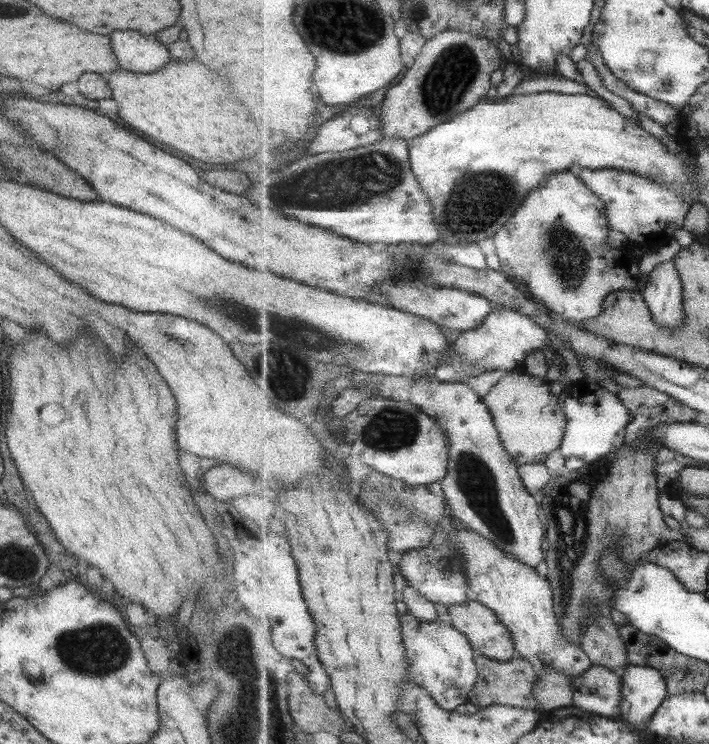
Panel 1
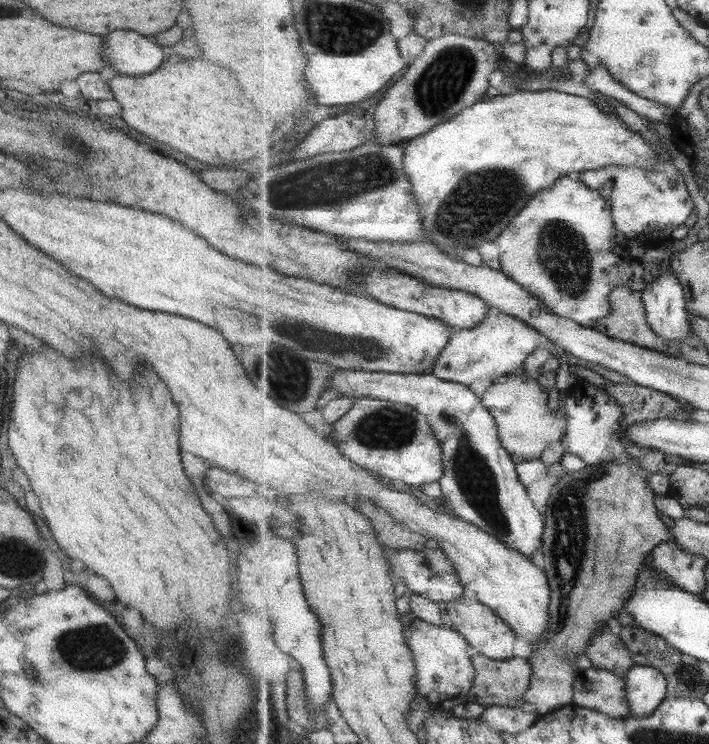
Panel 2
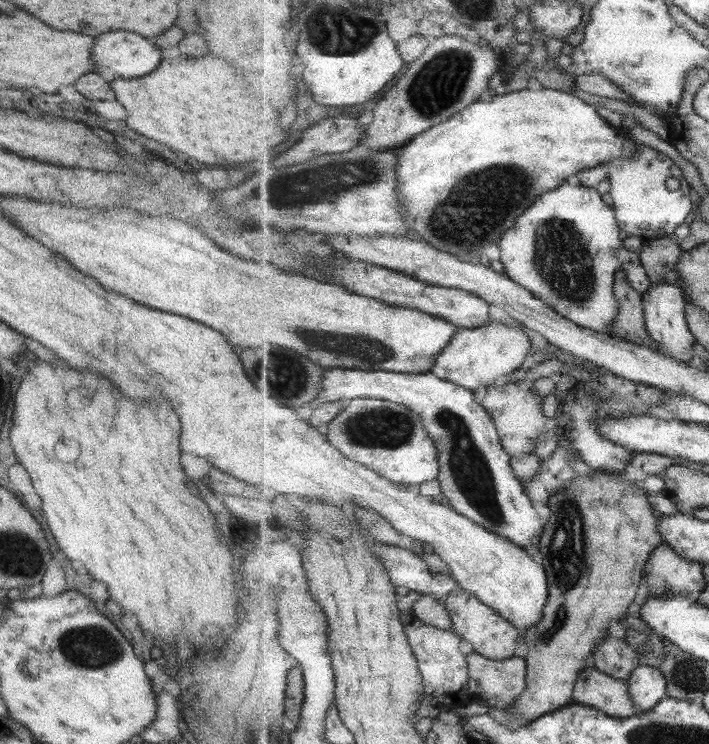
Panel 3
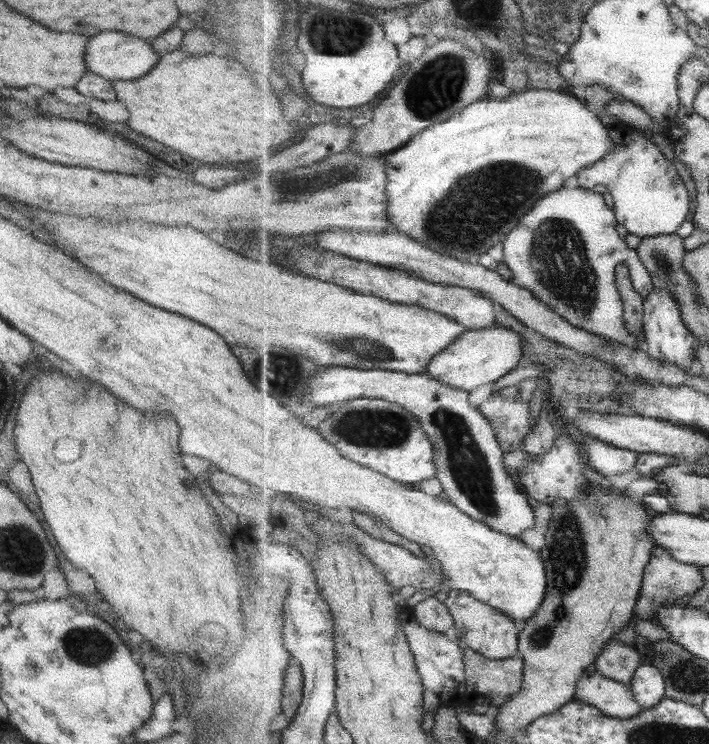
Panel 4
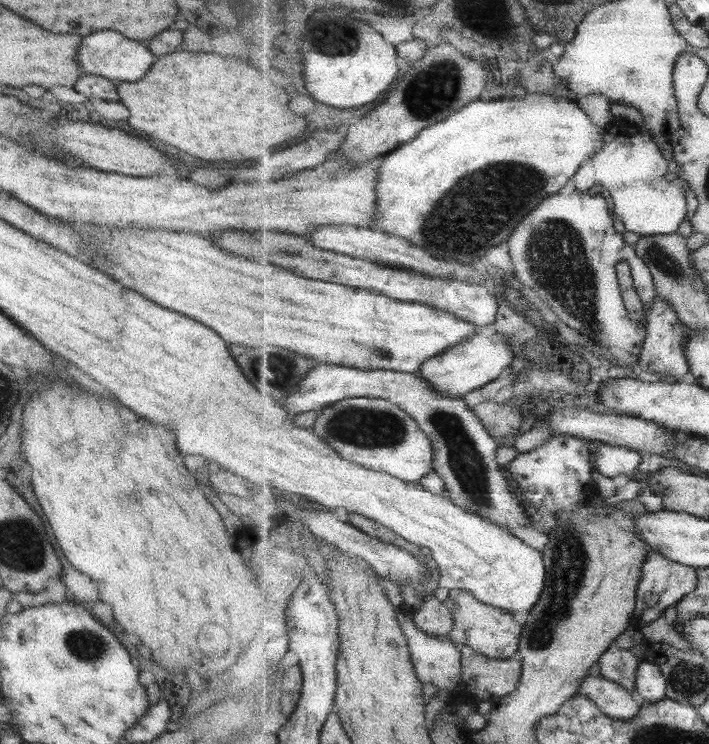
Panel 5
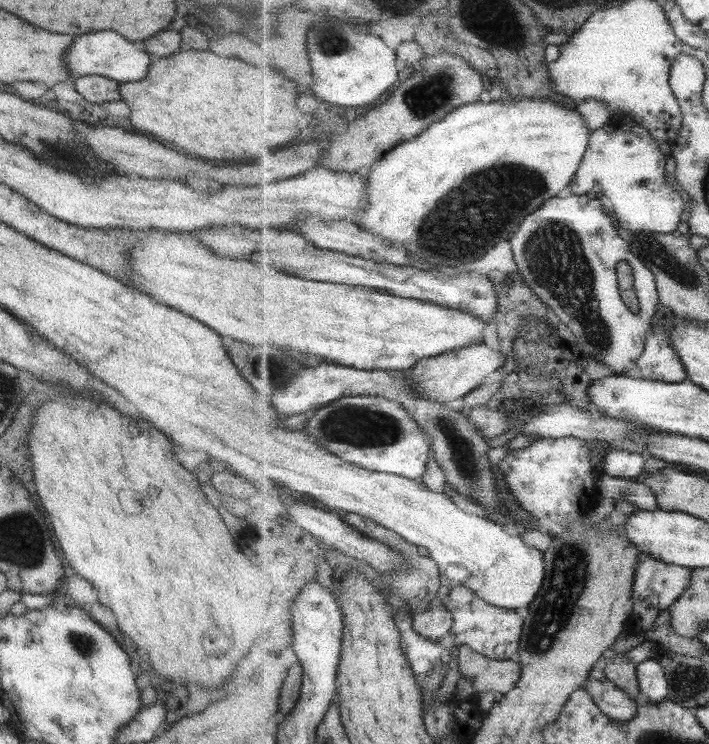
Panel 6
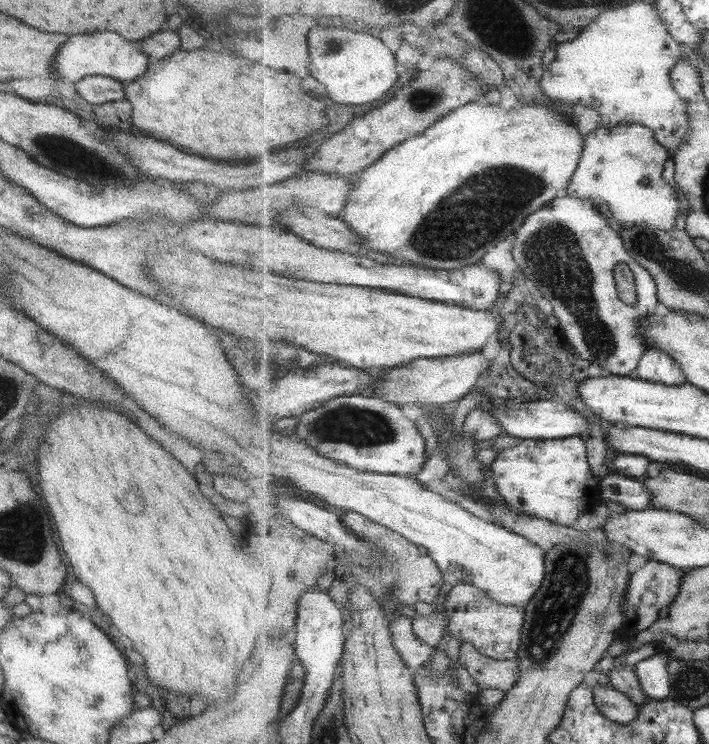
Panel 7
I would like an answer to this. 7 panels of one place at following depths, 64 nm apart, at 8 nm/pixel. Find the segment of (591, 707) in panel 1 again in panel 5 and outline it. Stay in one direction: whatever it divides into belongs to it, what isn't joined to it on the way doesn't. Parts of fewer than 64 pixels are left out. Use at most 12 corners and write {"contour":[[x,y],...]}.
{"contour":[[601,675],[586,676],[580,693],[607,716],[631,720],[638,695]]}

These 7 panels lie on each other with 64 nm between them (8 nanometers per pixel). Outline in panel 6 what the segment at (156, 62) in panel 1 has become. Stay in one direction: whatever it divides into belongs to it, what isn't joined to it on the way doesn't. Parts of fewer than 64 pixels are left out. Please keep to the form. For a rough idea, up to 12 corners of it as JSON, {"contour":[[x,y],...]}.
{"contour":[[111,30],[77,36],[72,78],[141,80],[153,61]]}

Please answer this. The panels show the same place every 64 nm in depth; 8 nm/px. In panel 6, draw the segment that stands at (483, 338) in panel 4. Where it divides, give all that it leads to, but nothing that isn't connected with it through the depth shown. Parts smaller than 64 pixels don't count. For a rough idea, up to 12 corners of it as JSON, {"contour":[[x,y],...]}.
{"contour":[[479,342],[403,373],[429,401],[459,400],[506,364]]}

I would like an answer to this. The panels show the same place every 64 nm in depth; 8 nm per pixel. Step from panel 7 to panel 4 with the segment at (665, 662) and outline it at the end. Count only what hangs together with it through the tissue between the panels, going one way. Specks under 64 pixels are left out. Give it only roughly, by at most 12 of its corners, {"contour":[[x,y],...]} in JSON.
{"contour":[[642,664],[632,691],[643,709],[666,697],[660,668]]}

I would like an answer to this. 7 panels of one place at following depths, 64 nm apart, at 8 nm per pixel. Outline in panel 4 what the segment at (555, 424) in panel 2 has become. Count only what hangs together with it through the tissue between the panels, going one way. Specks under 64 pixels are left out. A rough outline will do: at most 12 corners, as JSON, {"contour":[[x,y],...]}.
{"contour":[[492,395],[479,405],[502,450],[523,448],[537,420],[516,395]]}

